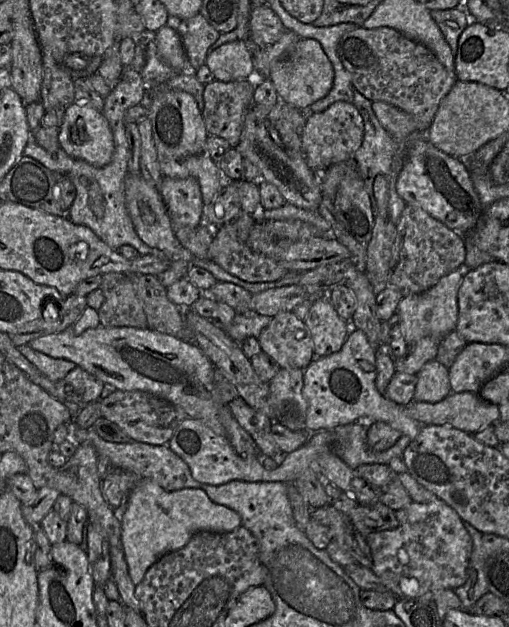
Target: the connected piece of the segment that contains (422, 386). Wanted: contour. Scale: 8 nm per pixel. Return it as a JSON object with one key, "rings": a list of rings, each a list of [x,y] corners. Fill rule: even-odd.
{"rings":[[[436,359],[424,364],[416,375],[417,384],[413,401],[436,403],[452,393],[448,368]]]}

